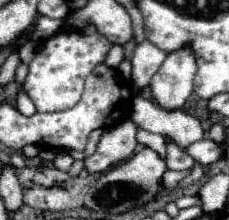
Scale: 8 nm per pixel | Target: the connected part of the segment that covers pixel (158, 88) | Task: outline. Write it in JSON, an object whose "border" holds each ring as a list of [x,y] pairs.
{"border":[[[189,49],[173,51],[167,55],[159,71],[151,79],[151,97],[165,111],[183,109],[193,95],[193,77],[197,65]]]}

